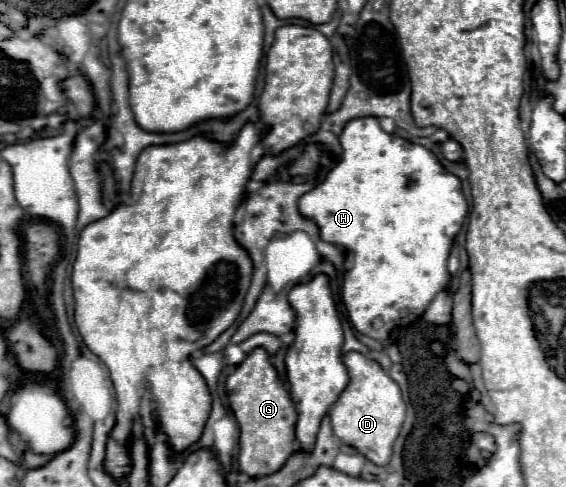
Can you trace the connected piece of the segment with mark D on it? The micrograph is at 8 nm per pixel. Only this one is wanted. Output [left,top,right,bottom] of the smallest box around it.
[328,351,405,465]

